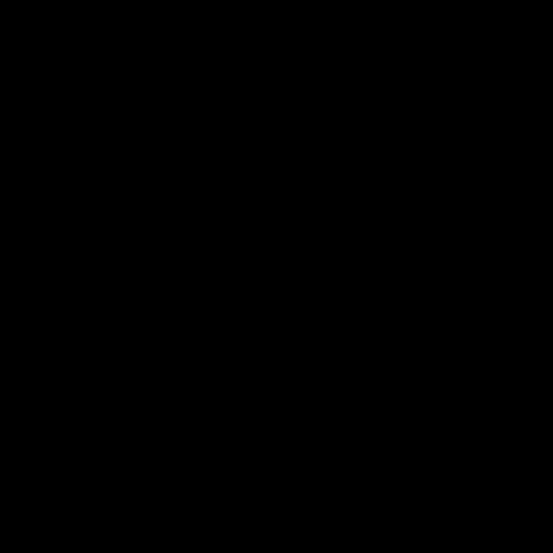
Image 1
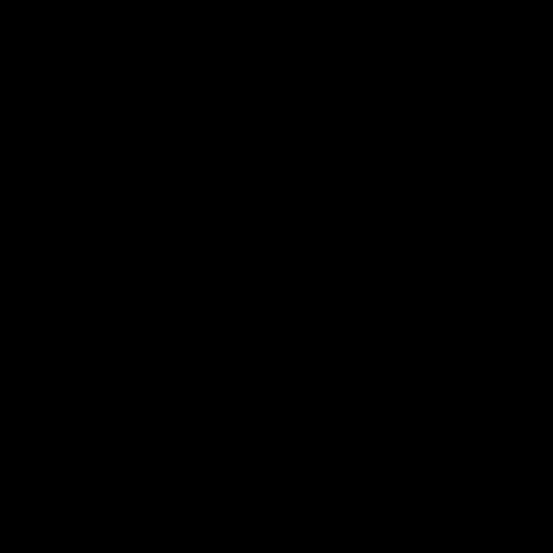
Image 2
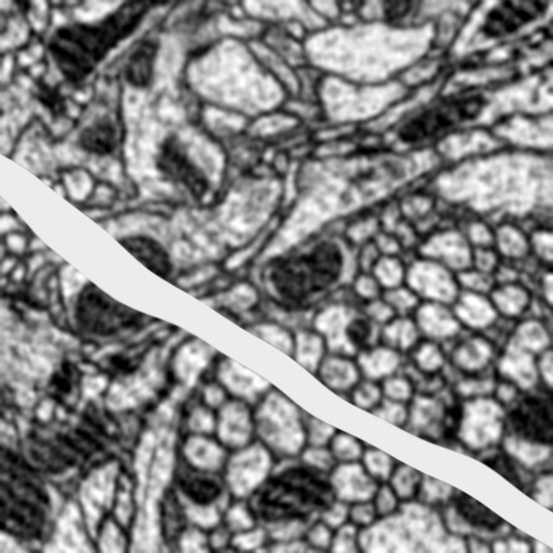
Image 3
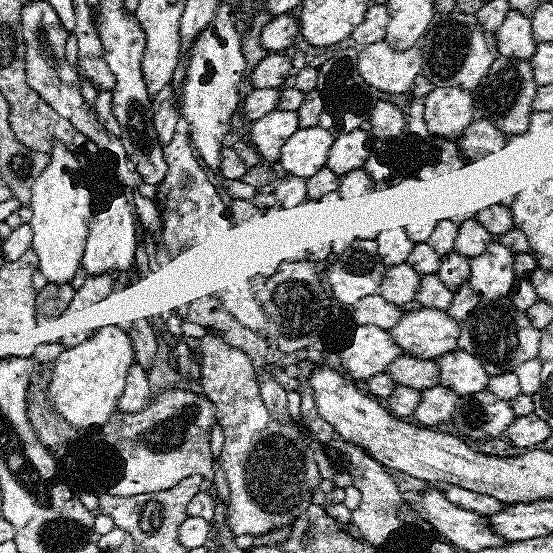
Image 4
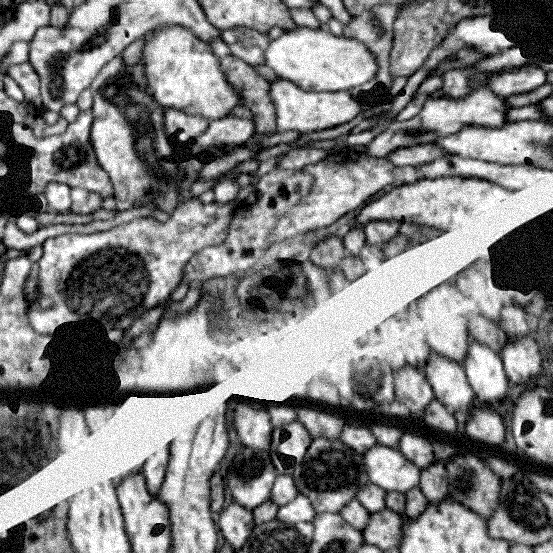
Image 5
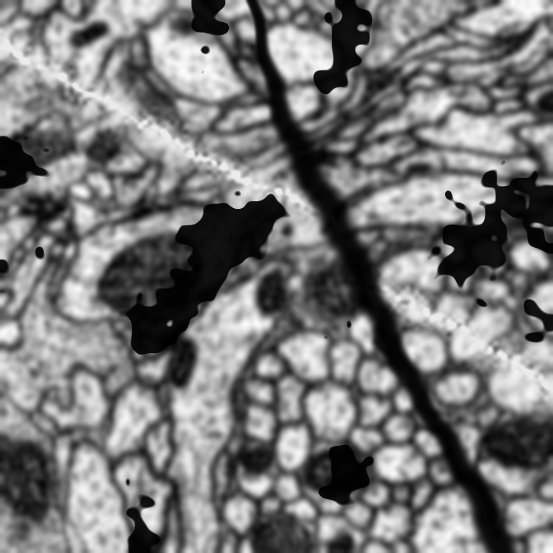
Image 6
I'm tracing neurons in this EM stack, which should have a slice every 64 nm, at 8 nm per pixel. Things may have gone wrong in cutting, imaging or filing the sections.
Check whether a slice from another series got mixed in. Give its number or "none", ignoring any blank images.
none

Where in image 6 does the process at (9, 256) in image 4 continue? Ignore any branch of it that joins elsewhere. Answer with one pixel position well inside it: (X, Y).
(283, 12)

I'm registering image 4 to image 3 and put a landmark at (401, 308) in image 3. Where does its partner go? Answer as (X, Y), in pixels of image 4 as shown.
(328, 190)

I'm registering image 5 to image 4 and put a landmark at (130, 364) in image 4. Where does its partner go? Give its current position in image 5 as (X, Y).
(211, 120)

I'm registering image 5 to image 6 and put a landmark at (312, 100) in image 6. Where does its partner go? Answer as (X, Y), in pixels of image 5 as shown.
(335, 104)

